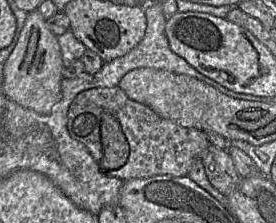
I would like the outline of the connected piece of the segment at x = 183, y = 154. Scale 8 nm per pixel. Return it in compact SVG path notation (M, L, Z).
M118 87L91 88L80 92L71 102L67 113L67 130L70 137L82 143L92 158L100 162L103 156L100 139L100 119L103 113L113 115L129 145L126 163L116 169L104 171L106 175L127 181L158 175L187 176L194 161L210 145L204 131L179 126L159 117L149 107L129 99Z

